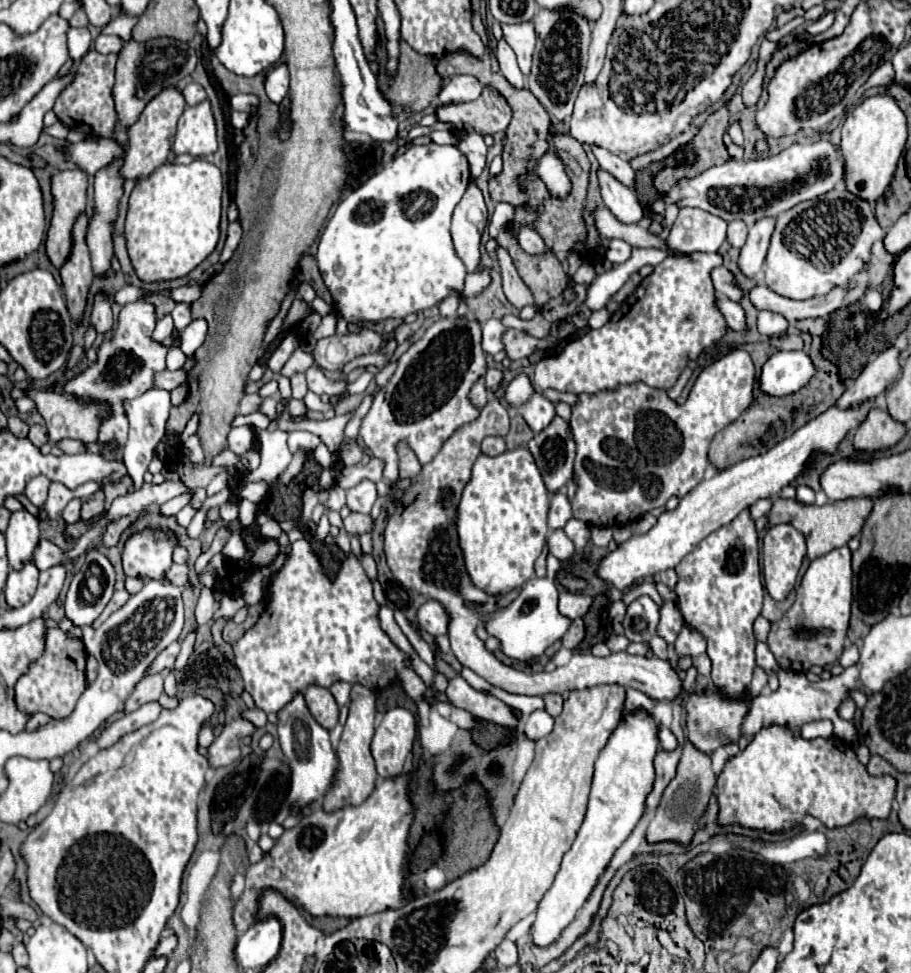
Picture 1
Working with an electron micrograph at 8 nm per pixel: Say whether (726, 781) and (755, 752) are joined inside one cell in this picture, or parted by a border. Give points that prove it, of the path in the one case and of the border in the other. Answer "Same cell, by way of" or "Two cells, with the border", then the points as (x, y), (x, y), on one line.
Same cell, by way of (740, 766)

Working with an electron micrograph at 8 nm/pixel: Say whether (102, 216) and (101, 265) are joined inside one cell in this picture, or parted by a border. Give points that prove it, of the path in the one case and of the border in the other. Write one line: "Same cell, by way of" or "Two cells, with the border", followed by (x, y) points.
Same cell, by way of (99, 241)

